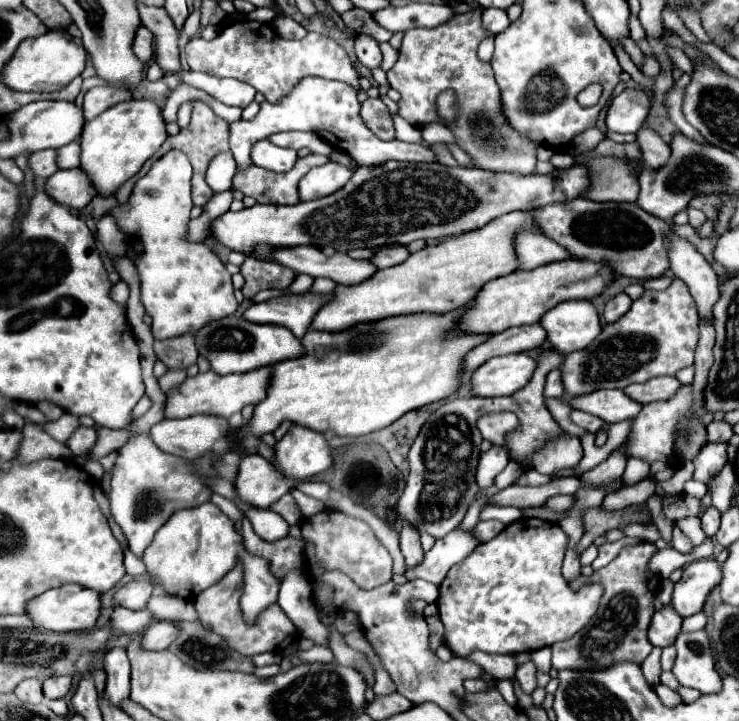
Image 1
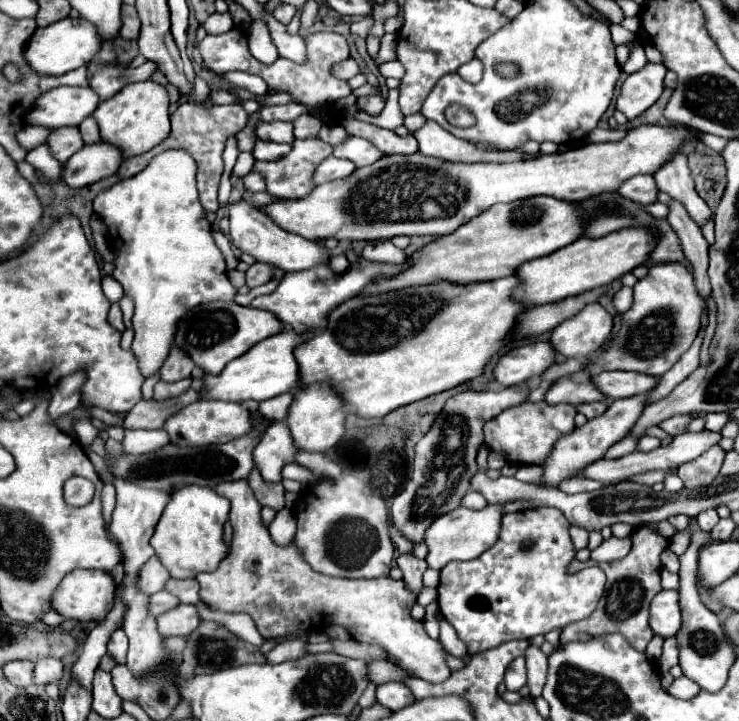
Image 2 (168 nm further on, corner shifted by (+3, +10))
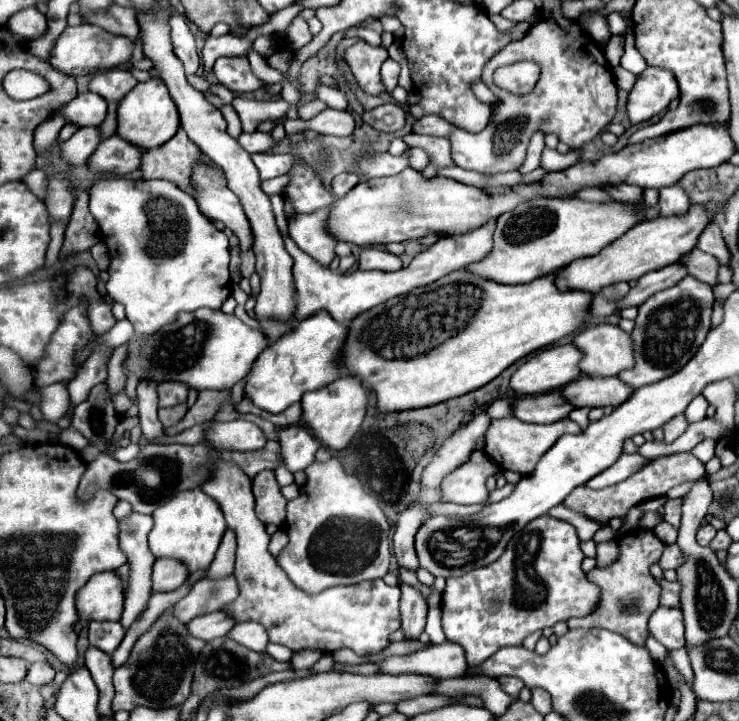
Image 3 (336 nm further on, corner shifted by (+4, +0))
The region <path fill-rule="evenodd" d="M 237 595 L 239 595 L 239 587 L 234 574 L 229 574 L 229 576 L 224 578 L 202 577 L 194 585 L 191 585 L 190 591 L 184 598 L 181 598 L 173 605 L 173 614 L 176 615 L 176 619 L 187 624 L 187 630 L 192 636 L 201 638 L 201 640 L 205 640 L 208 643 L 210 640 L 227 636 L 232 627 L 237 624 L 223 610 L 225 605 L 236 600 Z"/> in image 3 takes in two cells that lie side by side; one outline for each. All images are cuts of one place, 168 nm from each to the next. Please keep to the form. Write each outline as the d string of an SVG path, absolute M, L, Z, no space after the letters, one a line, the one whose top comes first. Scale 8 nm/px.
M234 574L224 578L202 577L173 605L173 614L187 624L198 616L223 610L225 605L236 600L237 595L239 587Z
M220 610L193 618L187 623L187 630L192 636L208 643L210 640L227 636L236 624L236 621L231 619L226 611Z

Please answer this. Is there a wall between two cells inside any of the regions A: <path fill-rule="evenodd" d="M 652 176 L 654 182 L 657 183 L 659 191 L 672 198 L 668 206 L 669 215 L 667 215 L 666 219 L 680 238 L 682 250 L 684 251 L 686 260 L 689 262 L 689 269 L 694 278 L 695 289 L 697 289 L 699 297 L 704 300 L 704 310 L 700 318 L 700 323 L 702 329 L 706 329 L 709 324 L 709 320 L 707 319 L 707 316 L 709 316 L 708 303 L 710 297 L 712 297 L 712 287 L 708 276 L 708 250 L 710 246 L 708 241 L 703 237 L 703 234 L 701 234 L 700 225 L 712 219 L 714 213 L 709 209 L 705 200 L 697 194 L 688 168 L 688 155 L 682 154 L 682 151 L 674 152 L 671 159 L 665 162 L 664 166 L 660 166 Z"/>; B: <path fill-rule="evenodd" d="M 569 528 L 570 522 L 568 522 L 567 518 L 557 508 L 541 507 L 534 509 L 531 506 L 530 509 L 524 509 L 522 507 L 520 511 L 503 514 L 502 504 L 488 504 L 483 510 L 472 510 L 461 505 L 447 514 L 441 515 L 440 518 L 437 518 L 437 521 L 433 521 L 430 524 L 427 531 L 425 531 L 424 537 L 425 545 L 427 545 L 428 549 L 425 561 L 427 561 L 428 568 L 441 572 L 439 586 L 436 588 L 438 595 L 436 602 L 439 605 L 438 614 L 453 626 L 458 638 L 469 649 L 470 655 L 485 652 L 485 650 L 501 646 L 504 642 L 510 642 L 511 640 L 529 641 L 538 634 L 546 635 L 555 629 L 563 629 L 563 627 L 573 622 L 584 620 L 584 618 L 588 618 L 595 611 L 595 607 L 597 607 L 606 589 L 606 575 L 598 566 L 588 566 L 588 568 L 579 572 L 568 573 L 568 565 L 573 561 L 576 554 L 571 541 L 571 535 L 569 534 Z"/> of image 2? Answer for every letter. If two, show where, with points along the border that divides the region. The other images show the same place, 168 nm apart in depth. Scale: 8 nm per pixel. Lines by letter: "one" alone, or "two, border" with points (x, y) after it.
A: two, border (672, 200), (675, 199), (699, 225)
B: two, border (503, 514), (496, 540), (489, 547), (471, 559), (449, 561), (440, 571)

